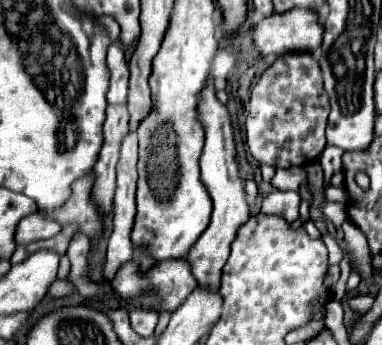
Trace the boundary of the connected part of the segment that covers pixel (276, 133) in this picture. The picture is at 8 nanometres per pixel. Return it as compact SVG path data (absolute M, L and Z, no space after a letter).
M285 53L277 57L277 61L261 75L259 83L251 91L249 115L247 115L247 147L251 155L265 165L275 169L285 169L293 165L303 165L309 161L307 155L321 155L325 149L325 125L329 115L327 93L323 91L323 77L319 71L319 63L311 53Z

